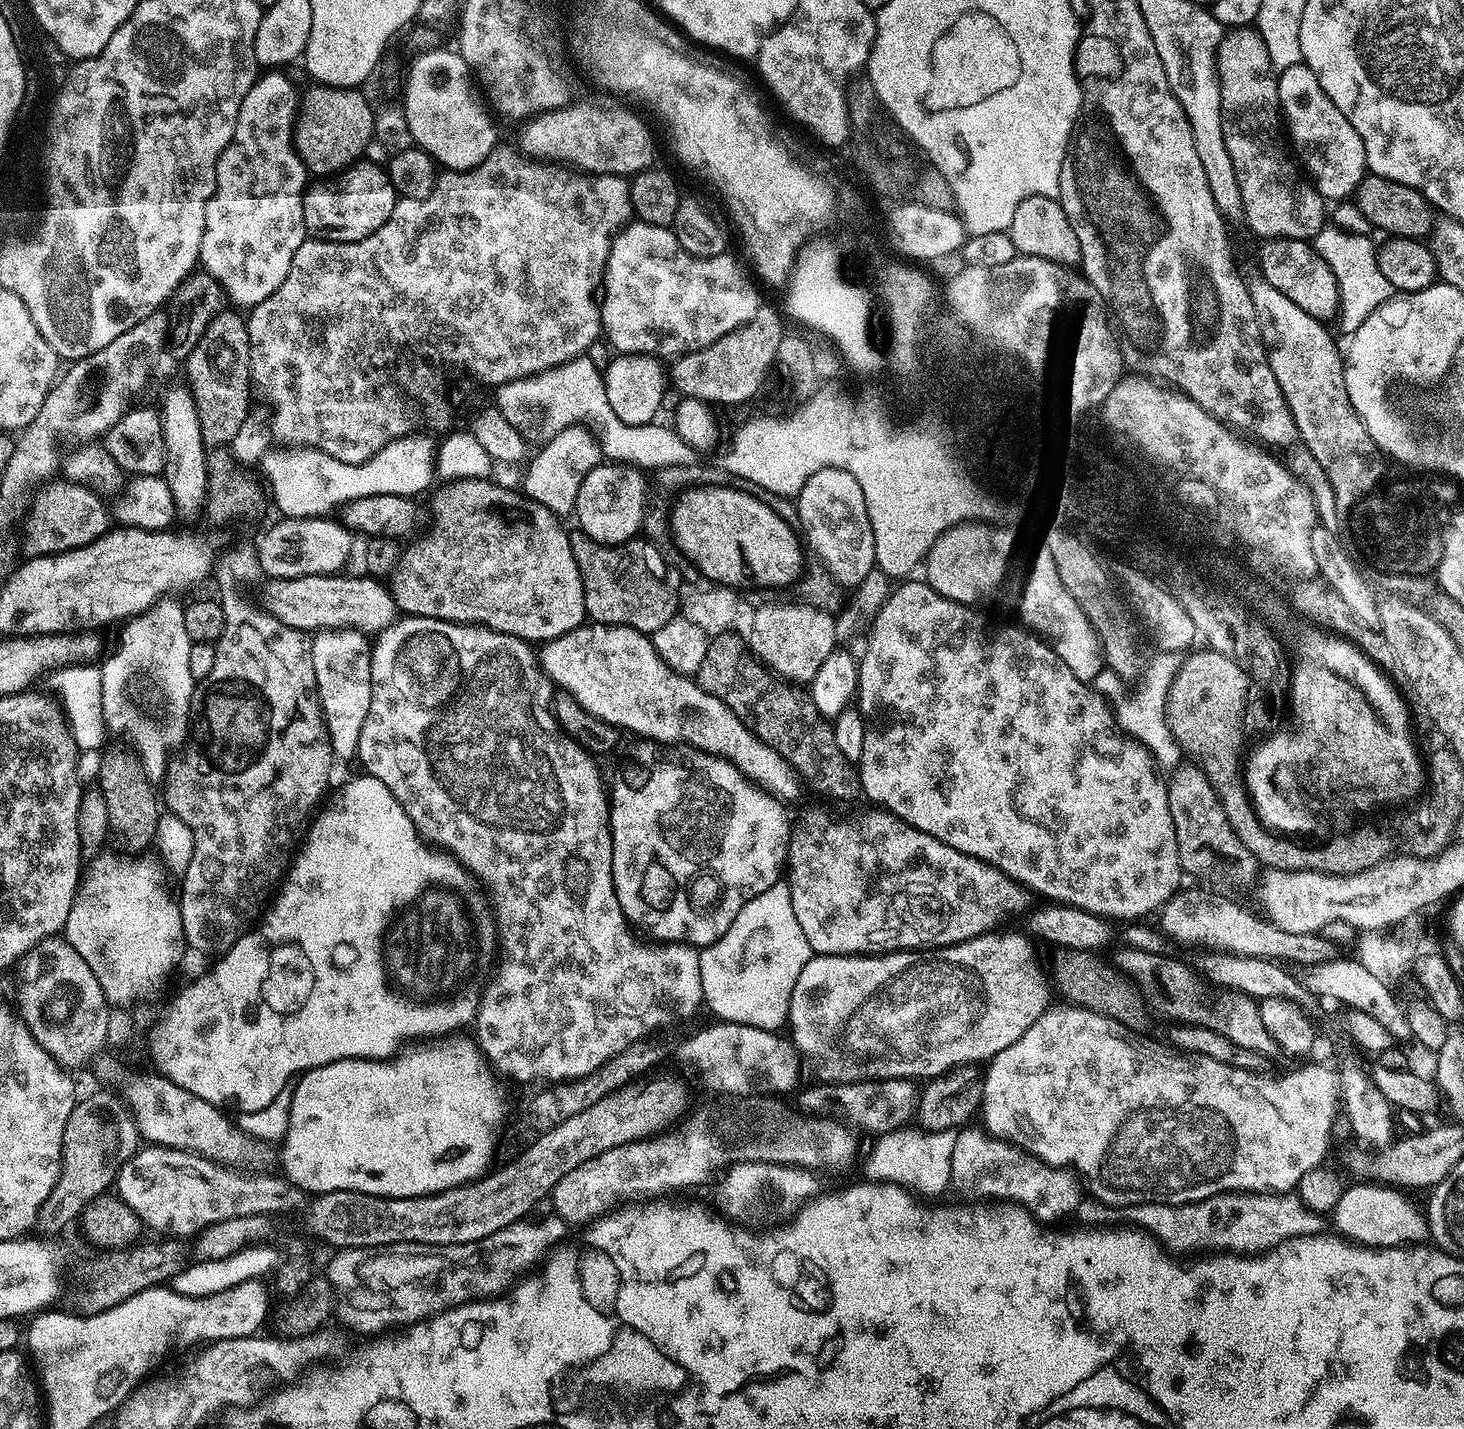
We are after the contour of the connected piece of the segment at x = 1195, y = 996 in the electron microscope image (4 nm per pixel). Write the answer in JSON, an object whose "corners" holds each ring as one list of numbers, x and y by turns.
{"corners":[[1117,947,1117,952,1110,956,1111,963,1117,972,1124,973,1133,984,1137,992,1153,1017,1169,1016,1172,1022,1182,1024,1211,1025,1212,1012,1208,1008,1200,1008,1200,980,1197,969,1172,956,1166,956,1163,951,1147,953,1146,950]]}

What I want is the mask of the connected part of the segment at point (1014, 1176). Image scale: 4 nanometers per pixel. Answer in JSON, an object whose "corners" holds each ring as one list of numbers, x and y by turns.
{"corners":[[964,1126,957,1131,954,1142,954,1158,950,1162,950,1188,957,1192,964,1202,1011,1202,1019,1207,1027,1208,1037,1220,1045,1225,1055,1225,1055,1220,1063,1216,1071,1217,1082,1199,1082,1184,1067,1168,1054,1168,1044,1164,1037,1156,1031,1156,1022,1148,1016,1147,1008,1140,1000,1140,988,1135,983,1127]]}

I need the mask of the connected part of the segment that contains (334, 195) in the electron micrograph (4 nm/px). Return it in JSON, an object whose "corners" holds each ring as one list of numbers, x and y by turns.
{"corners":[[357,162,335,178,316,182,304,193,306,226,326,240,354,242,374,234,394,214,398,199,387,171,376,164]]}

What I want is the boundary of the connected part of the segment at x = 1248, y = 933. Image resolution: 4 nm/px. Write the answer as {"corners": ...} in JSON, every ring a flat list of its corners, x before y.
{"corners":[[1200,886,1192,887,1196,888,1186,889,1187,887,1185,887,1183,890,1177,891,1176,895,1169,898,1164,907,1159,909,1160,923,1158,923,1158,928,1169,941,1172,939,1174,943,1181,944,1184,948,1200,948,1199,950,1209,952,1224,952,1234,956,1268,959,1283,962,1288,966,1293,966,1292,964,1315,966,1333,959,1333,945,1323,934,1318,932,1290,934,1290,930,1282,930,1271,919,1265,918,1266,920,1263,920,1262,917,1255,916,1252,912,1247,912,1242,905,1235,904,1232,901,1235,899,1229,898,1219,891,1205,890]]}

